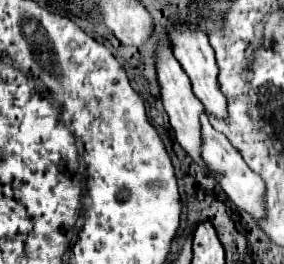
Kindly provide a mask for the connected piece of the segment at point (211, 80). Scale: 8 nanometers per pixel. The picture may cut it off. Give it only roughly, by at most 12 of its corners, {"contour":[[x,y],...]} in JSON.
{"contour":[[190,25],[170,27],[174,57],[206,113],[228,115],[208,37]]}

